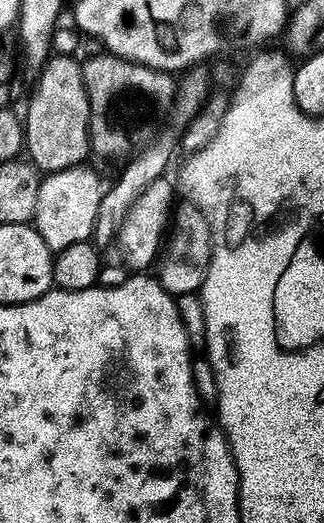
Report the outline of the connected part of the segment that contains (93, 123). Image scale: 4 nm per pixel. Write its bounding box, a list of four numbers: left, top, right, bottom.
[82,54,175,161]

